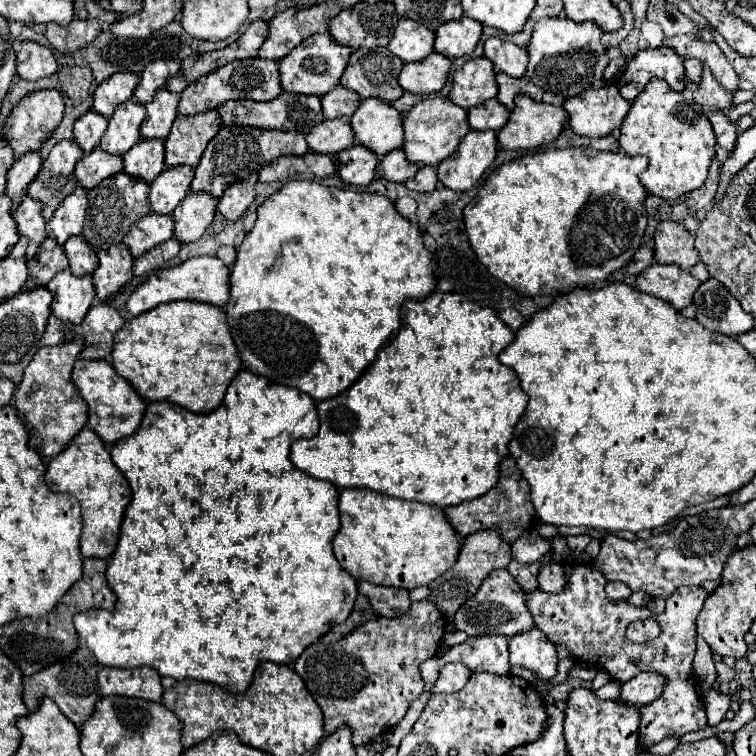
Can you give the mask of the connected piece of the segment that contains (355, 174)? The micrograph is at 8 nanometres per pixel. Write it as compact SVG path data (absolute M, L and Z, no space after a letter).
M353 144L339 154L339 178L349 186L369 186L375 178L377 162L379 160L371 150Z

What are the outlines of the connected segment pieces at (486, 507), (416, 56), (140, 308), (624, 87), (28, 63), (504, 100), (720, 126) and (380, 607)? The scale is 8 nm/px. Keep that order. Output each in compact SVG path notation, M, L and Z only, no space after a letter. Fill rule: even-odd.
M513 456L501 462L501 478L497 486L491 488L491 492L487 492L483 498L475 498L471 502L463 502L459 506L445 508L445 514L461 538L473 532L479 532L479 530L499 526L503 540L507 540L509 544L515 542L525 530L529 530L529 526L533 526L533 520L535 520L535 510L529 498L529 484L523 478L521 470L517 468L517 462Z
M399 20L395 34L389 42L389 50L403 62L419 62L433 52L435 34L415 20Z
M197 256L189 258L187 262L153 272L127 300L127 310L131 316L139 316L159 304L175 302L175 300L195 300L195 302L207 302L213 306L225 306L229 302L229 266L225 266L215 256Z
M667 46L641 50L627 62L623 74L617 78L617 88L627 102L633 102L651 78L665 80L673 90L681 92L689 82L683 68L683 58Z
M23 42L17 54L17 74L23 80L39 80L57 72L57 62L47 46L37 42Z
M503 72L497 74L497 86L499 86L497 100L499 100L505 108L509 108L509 110L513 110L513 100L515 100L515 96L519 96L519 94L527 94L527 96L531 96L531 98L537 100L537 102L539 102L541 96L543 96L543 90L541 90L539 86L531 84L531 80L527 80L527 78L513 80L511 76L507 76L507 74L503 74Z
M711 112L709 114L709 120L713 124L713 130L715 130L719 148L723 148L725 152L733 152L735 140L737 140L737 128L735 128L735 124L731 124L727 120L727 114L725 112Z
M359 582L359 592L371 600L371 606L379 616L401 616L409 610L411 598L405 588L389 588L377 586L371 582Z

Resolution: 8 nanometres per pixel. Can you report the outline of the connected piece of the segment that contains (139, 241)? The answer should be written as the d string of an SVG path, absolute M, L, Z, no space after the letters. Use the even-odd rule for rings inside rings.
M151 212L147 218L131 226L129 234L123 238L123 244L127 244L133 258L137 258L169 238L173 238L173 216L159 216Z

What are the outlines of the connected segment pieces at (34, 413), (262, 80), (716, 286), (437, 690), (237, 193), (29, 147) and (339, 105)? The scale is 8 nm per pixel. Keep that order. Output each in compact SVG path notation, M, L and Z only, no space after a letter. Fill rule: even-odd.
M75 338L67 344L39 348L31 364L25 368L23 382L17 386L15 408L31 434L29 446L45 458L55 458L59 452L63 452L87 424L89 406L83 402L77 386L71 380L75 360L83 348L83 338Z
M247 58L247 60L235 60L209 76L199 78L195 84L189 84L181 92L179 100L179 114L193 116L201 112L215 110L219 104L227 100L255 100L255 102L267 102L271 98L277 98L281 94L281 84L279 84L279 66L277 62L263 60L263 58Z
M715 278L701 284L693 296L693 304L697 306L697 320L715 332L739 336L755 326L753 316L745 312L737 298Z
M461 662L445 664L441 668L439 680L431 688L431 692L433 694L453 694L453 692L459 692L467 684L467 680L469 680L471 674L473 672L465 664L461 664Z
M251 174L247 180L241 180L239 184L227 188L227 192L217 204L217 210L231 222L241 220L247 208L255 200L255 182L257 182L257 174Z
M39 90L39 92L31 92L27 94L23 100L19 100L17 108L11 110L11 114L7 116L5 122L5 132L1 138L5 138L9 142L9 146L13 148L15 160L19 160L23 154L27 152L41 152L43 144L47 142L47 138L55 132L55 128L59 126L61 118L63 118L63 98L57 90Z
M337 86L335 90L327 92L323 98L321 98L321 104L323 104L323 114L327 120L333 120L333 118L341 118L341 116L351 116L357 106L359 106L361 98L357 92L351 92L343 86Z

